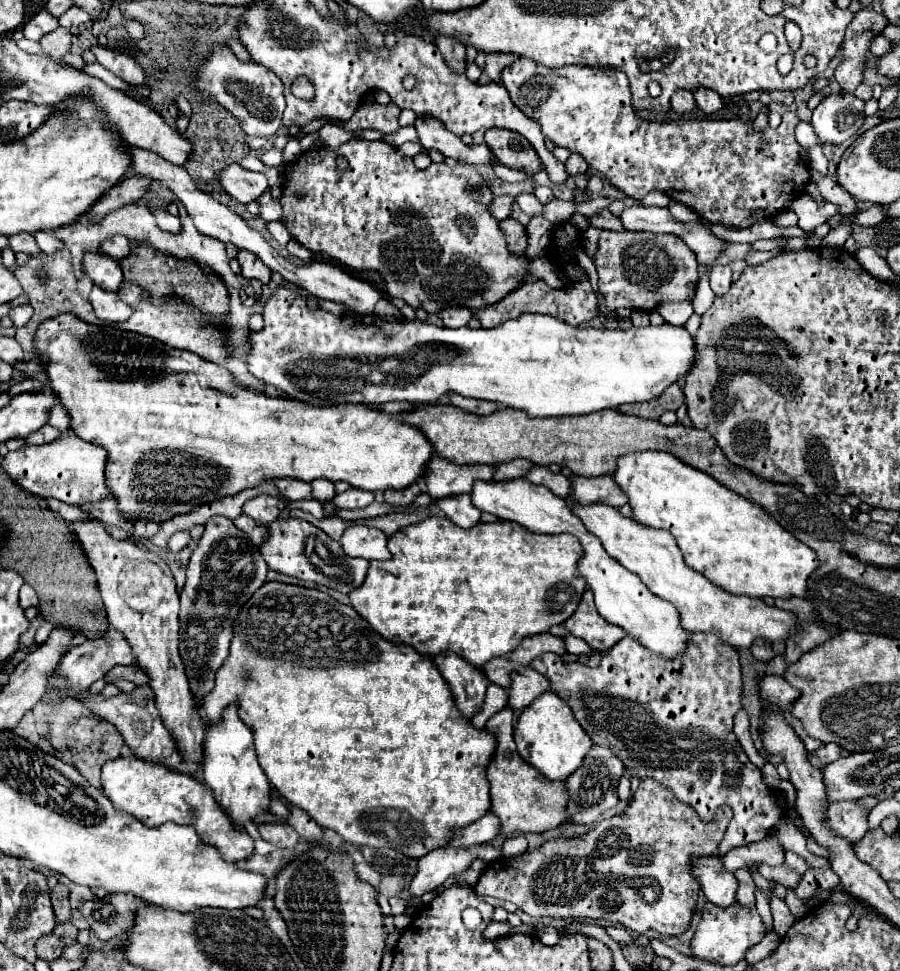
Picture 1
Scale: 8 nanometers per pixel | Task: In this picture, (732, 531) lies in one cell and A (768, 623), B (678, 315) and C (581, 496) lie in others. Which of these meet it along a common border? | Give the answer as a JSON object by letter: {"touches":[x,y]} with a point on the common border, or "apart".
{"A":{"touches":[689,565]},"B":"apart","C":{"touches":[619,488]}}

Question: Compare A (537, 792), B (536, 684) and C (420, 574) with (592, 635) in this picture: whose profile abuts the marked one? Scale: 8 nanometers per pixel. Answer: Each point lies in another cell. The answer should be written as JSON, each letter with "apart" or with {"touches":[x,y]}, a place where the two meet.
{"A":"apart","B":"apart","C":{"touches":[576,606]}}

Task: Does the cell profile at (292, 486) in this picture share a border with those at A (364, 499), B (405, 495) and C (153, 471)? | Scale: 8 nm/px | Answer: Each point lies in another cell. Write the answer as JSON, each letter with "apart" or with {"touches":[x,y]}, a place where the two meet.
{"A":"apart","B":"apart","C":{"touches":[293,477]}}

